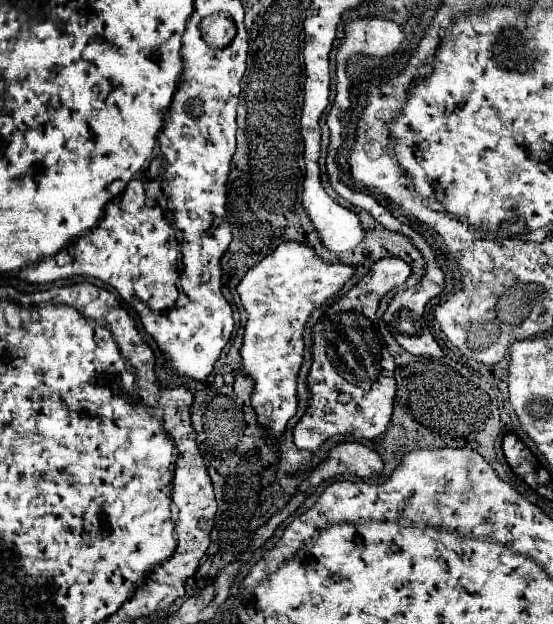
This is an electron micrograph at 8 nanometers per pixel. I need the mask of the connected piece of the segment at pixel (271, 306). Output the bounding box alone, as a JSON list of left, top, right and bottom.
[237,243,353,435]

